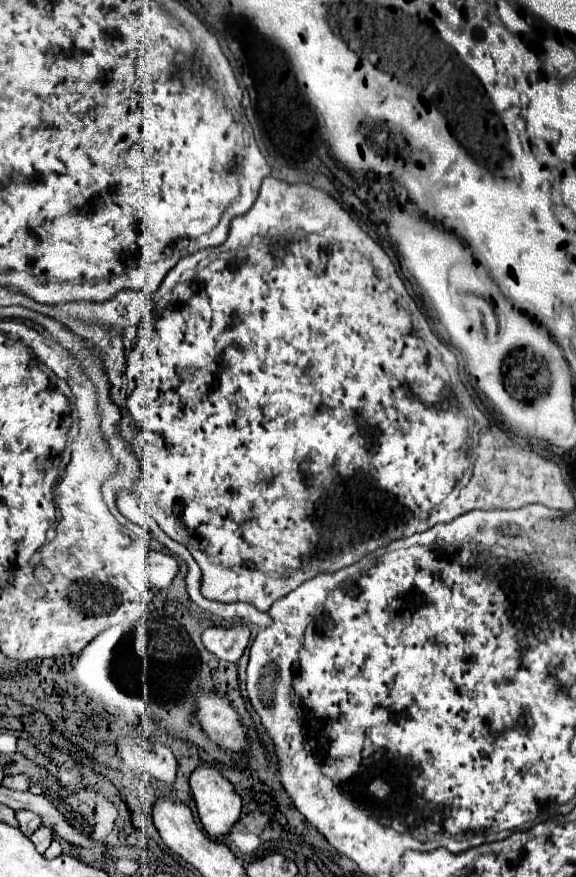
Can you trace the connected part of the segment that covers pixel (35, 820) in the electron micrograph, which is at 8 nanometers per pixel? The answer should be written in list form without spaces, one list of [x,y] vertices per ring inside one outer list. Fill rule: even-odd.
[[[18,811],[16,813],[16,819],[20,823],[20,831],[26,837],[30,837],[40,827],[40,817],[36,813],[32,813],[32,811]]]

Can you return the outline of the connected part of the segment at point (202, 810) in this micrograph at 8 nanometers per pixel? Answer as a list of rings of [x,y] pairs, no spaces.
[[[202,765],[190,775],[190,787],[206,833],[214,839],[228,835],[242,809],[242,799],[232,783],[214,767]]]

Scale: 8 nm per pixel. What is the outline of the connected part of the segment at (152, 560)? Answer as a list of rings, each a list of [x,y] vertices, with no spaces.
[[[150,551],[150,555],[148,555],[148,579],[156,589],[160,589],[160,591],[168,589],[172,585],[174,577],[178,575],[178,569],[180,569],[180,565],[172,555]]]

